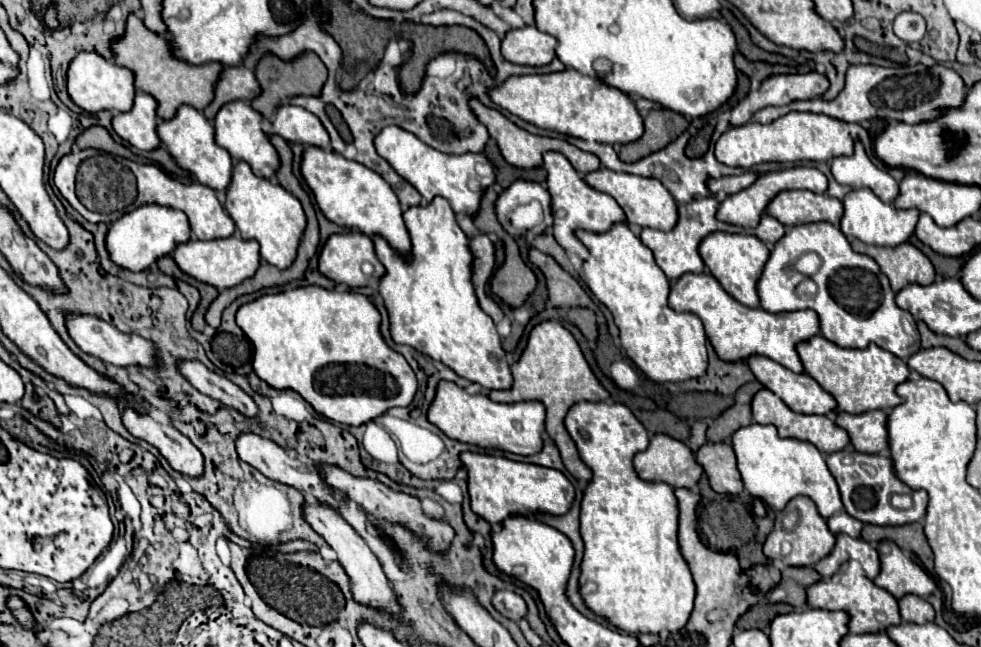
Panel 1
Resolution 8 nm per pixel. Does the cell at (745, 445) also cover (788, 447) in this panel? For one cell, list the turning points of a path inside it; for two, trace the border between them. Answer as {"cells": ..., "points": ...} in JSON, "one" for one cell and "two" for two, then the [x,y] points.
{"cells":"one","points":[[766,449]]}

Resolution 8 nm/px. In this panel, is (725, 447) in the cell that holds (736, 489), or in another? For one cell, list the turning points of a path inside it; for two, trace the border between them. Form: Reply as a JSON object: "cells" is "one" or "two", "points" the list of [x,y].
{"cells":"one","points":[[721,470]]}

